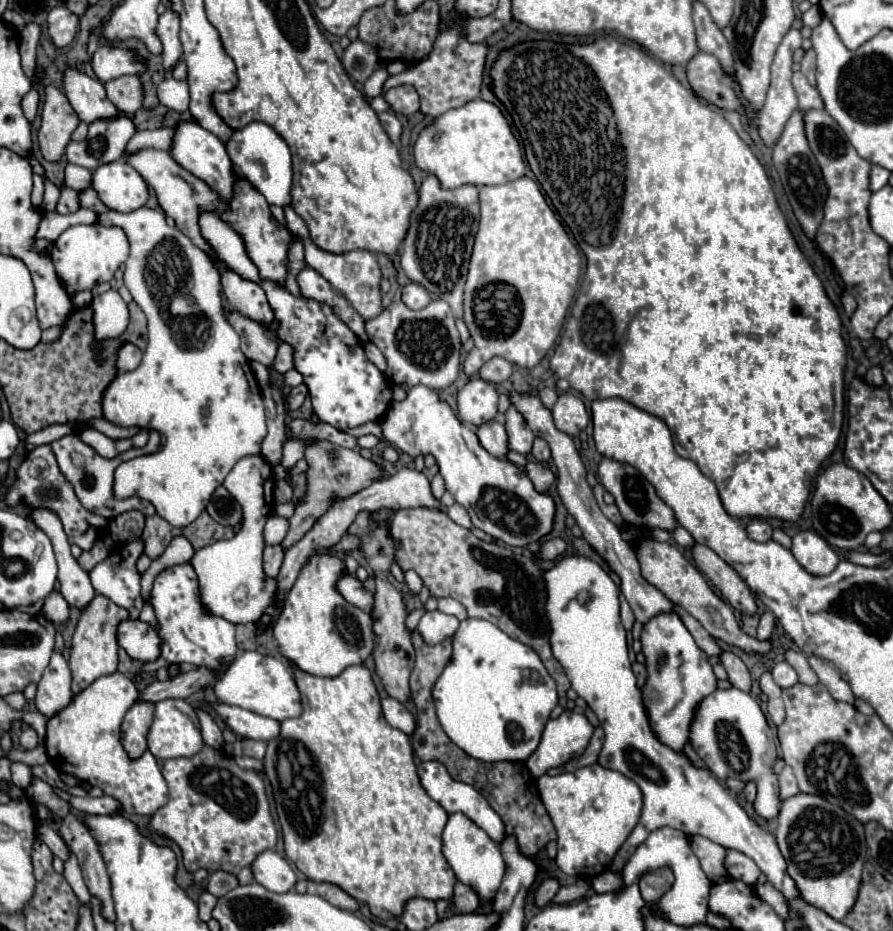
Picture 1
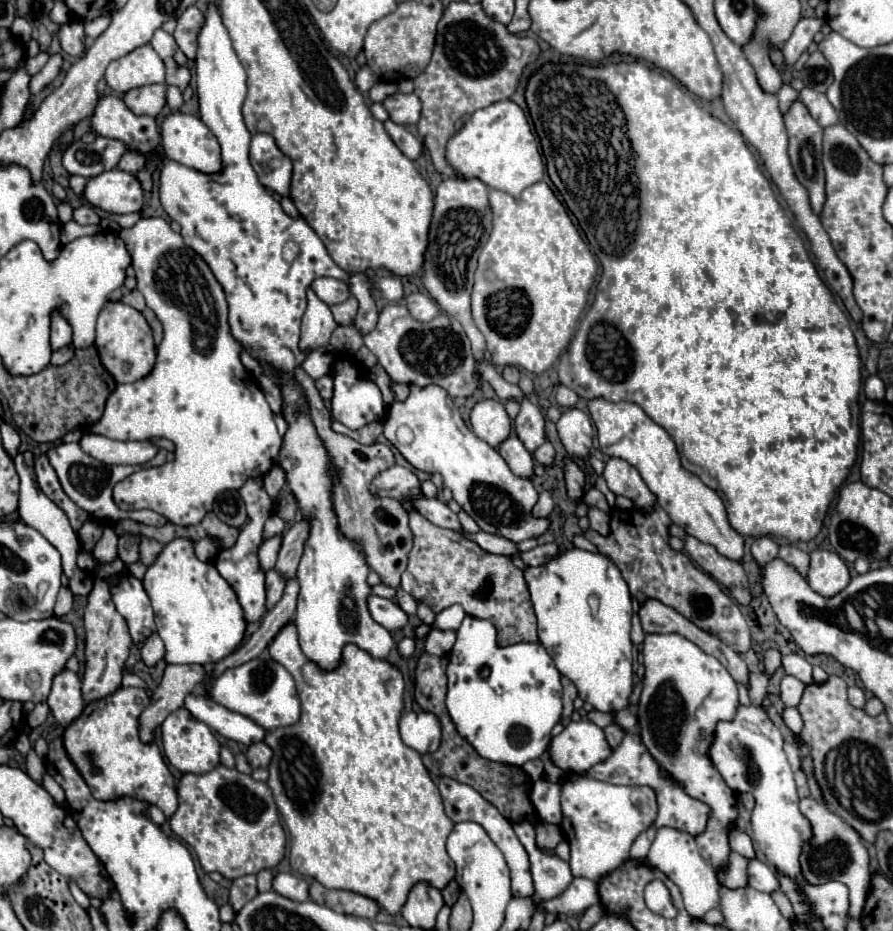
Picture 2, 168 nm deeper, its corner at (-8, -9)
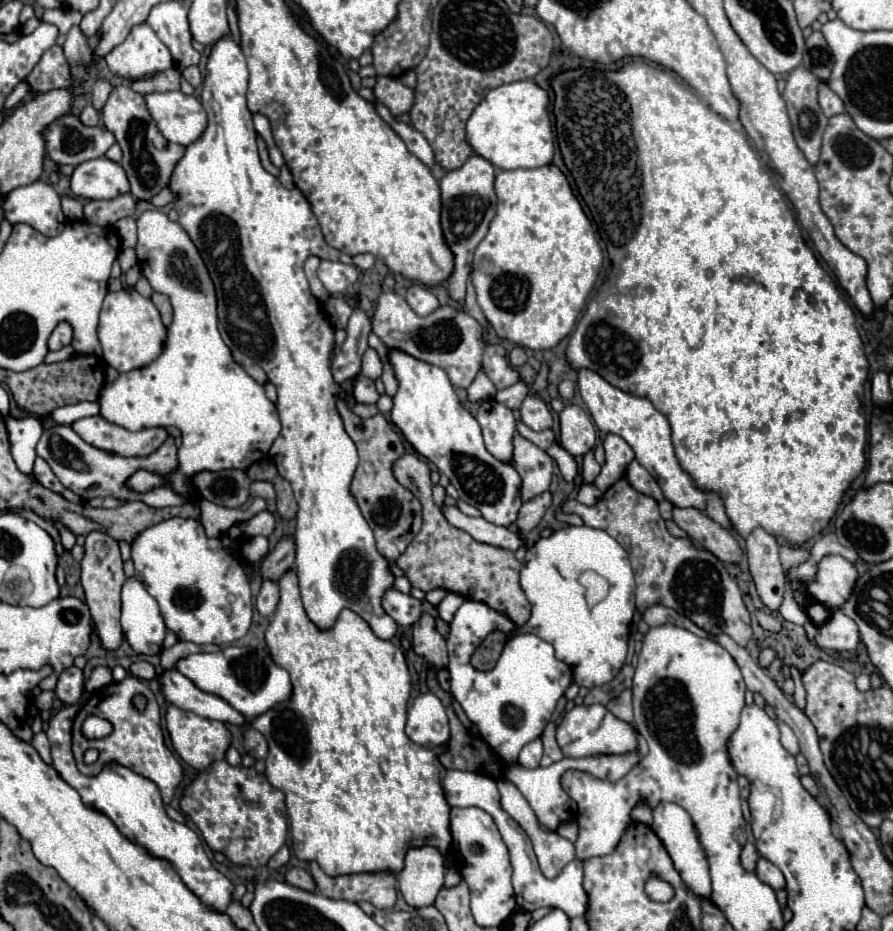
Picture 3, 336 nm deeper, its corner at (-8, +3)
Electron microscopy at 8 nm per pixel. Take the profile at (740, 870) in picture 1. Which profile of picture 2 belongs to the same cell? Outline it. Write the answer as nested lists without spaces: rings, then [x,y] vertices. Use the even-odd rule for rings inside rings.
[[[752,859],[748,863],[748,885],[758,891],[764,891],[764,893],[774,893],[780,889],[776,869],[758,859]]]

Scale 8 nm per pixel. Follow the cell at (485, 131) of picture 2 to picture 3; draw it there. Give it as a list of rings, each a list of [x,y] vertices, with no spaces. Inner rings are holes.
[[[532,79],[490,89],[466,123],[466,141],[472,151],[488,159],[500,171],[536,169],[548,165],[554,155],[554,137],[548,117],[548,93]]]

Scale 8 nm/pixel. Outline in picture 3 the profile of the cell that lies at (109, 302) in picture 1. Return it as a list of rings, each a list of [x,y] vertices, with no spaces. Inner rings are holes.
[[[120,289],[116,293],[110,291],[102,303],[98,339],[106,363],[116,371],[126,373],[152,363],[160,355],[166,339],[166,327],[162,325],[160,313],[150,299],[142,297],[134,289]]]

